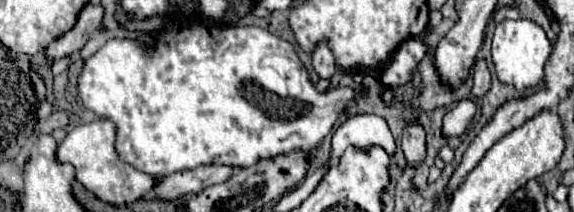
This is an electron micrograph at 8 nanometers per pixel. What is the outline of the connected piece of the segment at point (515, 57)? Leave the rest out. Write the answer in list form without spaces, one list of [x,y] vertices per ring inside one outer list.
[[[503,20],[495,28],[491,54],[499,80],[523,90],[543,82],[543,66],[551,54],[551,42],[543,28],[531,20]]]

